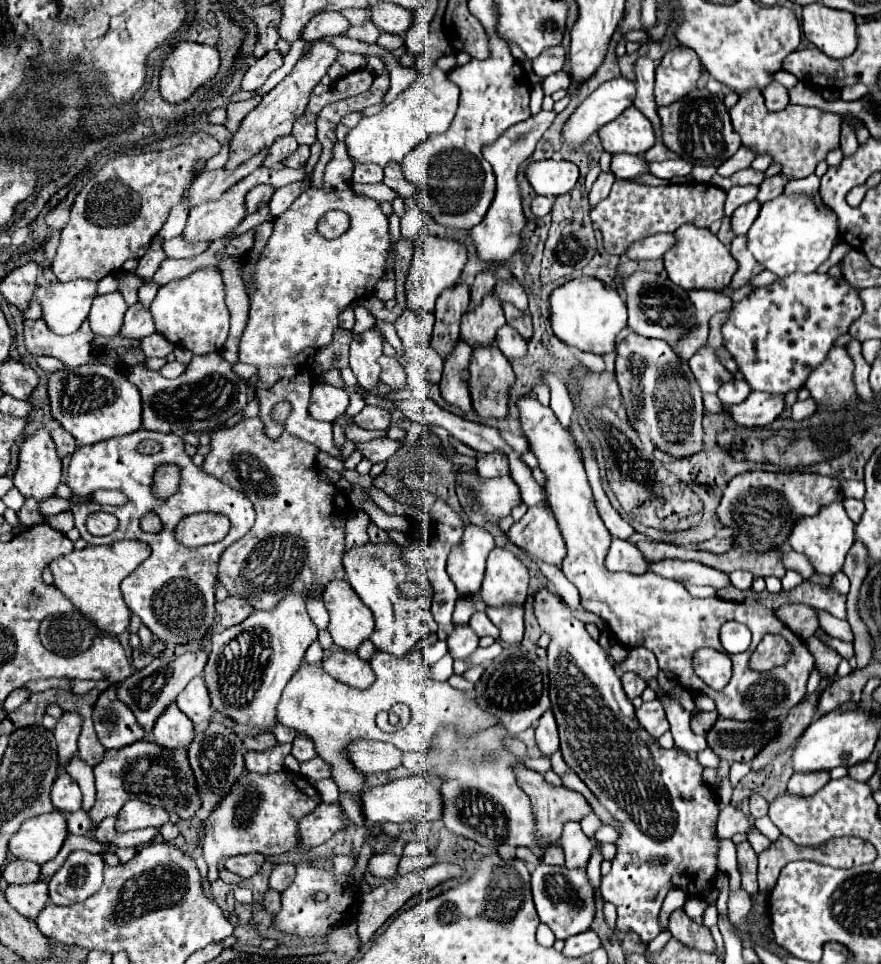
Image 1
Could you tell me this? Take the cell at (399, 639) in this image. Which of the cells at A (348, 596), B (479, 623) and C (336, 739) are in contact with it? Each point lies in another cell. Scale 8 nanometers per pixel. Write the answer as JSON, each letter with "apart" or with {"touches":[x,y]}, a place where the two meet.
{"A":{"touches":[364,604]},"B":"apart","C":{"touches":[393,654]}}

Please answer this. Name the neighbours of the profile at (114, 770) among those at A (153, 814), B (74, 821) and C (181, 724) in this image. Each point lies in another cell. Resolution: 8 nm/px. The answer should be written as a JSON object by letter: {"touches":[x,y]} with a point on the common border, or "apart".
{"A":{"touches":[146,802]},"B":{"touches":[91,818]},"C":{"touches":[166,747]}}

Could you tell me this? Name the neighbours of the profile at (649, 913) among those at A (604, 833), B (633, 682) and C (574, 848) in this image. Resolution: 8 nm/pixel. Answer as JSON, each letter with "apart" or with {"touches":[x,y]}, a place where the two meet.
{"A":{"touches":[618,837]},"B":{"touches":[624,690]},"C":"apart"}

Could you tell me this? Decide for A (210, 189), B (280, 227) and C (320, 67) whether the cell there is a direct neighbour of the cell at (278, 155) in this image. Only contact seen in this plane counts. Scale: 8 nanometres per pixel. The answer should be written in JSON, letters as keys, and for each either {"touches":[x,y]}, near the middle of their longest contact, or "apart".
{"A":{"touches":[266,157]},"B":"apart","C":{"touches":[280,136]}}

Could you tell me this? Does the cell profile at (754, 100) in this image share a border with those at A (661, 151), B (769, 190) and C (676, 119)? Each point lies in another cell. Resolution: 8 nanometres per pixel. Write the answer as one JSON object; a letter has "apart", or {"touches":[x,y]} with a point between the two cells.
{"A":"apart","B":{"touches":[785,175]},"C":{"touches":[734,127]}}

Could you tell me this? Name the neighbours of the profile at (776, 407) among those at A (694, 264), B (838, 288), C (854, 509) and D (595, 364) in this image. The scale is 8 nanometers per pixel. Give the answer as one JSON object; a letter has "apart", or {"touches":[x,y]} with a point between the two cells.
{"A":"apart","B":{"touches":[768,392]},"C":"apart","D":"apart"}

